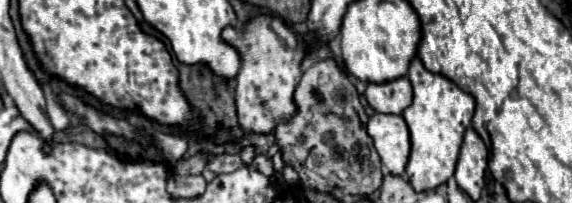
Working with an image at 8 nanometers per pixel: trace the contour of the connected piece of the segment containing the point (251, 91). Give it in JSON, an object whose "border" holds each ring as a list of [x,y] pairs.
{"border":[[[258,16],[246,26],[240,24],[238,28],[226,28],[222,38],[234,44],[242,54],[242,70],[236,78],[236,108],[240,126],[248,132],[274,130],[296,112],[292,94],[300,78],[300,62],[304,56],[302,36],[280,18]]]}

